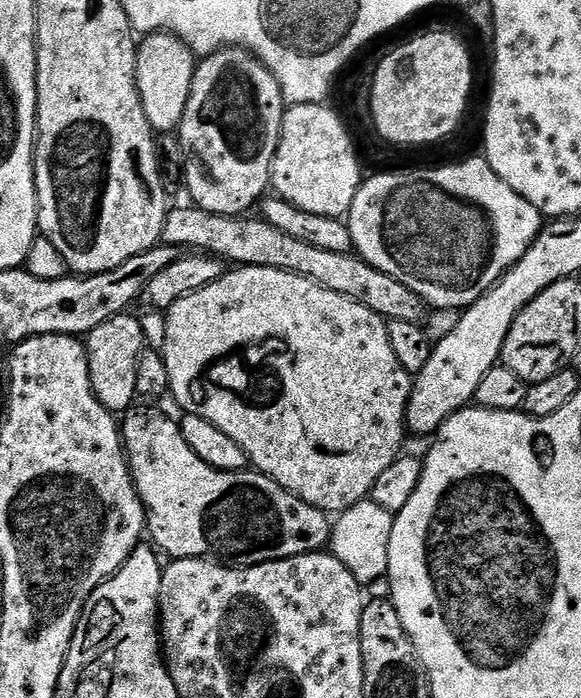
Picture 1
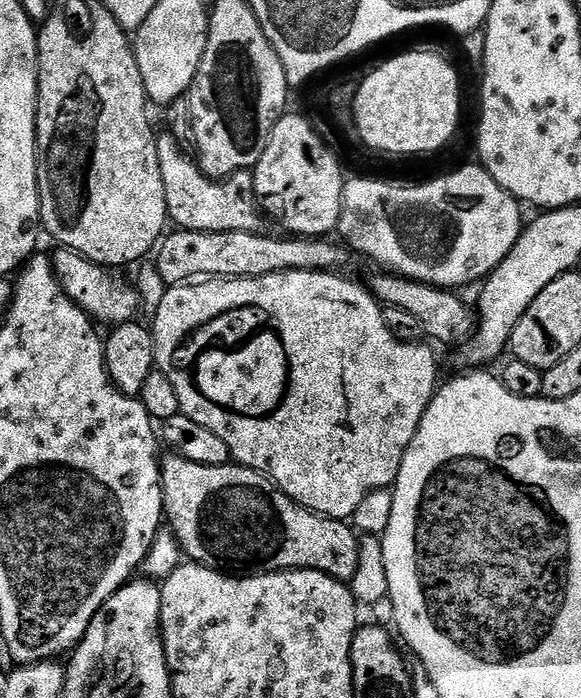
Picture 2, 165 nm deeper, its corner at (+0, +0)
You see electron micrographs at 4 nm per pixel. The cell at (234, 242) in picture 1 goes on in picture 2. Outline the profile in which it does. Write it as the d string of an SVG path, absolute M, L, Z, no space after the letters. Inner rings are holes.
M380 274L373 284L371 291L381 305L390 308L410 310L414 318L418 318L425 337L429 341L437 340L440 344L456 344L463 346L472 338L474 331L474 312L459 300L457 293L452 290L436 288L433 284L422 284L419 280L410 280L395 274Z

